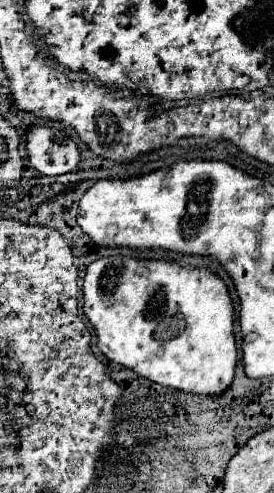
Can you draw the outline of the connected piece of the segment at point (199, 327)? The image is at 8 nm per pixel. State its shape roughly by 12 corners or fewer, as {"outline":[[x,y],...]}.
{"outline":[[97,258],[83,312],[147,380],[221,394],[233,302],[205,266]]}

